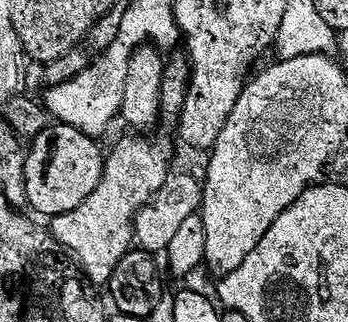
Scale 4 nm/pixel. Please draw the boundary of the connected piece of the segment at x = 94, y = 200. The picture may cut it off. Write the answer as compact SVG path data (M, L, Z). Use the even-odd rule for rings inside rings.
M130 134L127 140L120 141L105 157L100 186L76 210L49 221L48 231L85 272L91 285L109 285L120 258L128 255L135 243L135 218L172 175L170 159L174 156L174 144L166 136L154 135L158 134Z

